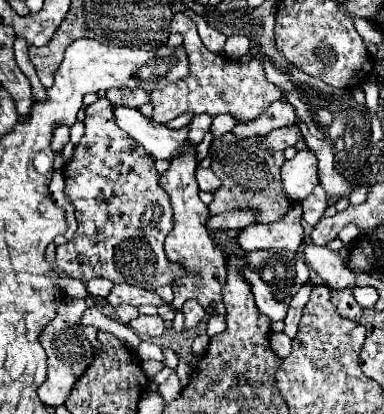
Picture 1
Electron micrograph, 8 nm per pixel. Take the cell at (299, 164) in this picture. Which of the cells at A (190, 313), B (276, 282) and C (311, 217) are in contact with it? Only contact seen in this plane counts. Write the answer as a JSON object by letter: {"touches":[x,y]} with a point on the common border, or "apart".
{"A":"apart","B":"apart","C":{"touches":[309,194]}}

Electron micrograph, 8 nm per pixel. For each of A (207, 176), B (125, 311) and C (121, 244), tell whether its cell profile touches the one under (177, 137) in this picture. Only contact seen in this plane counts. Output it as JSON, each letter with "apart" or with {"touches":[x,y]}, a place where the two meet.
{"A":"apart","B":"apart","C":{"touches":[122,129]}}

